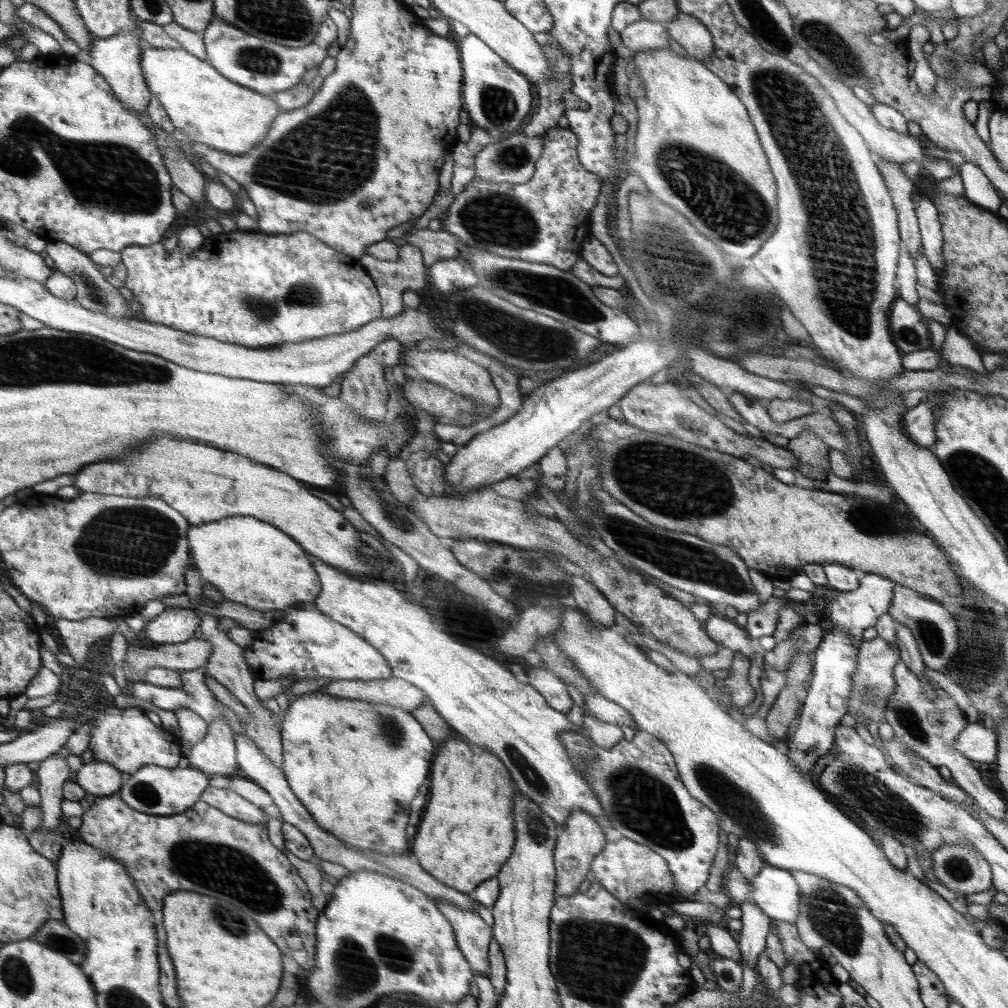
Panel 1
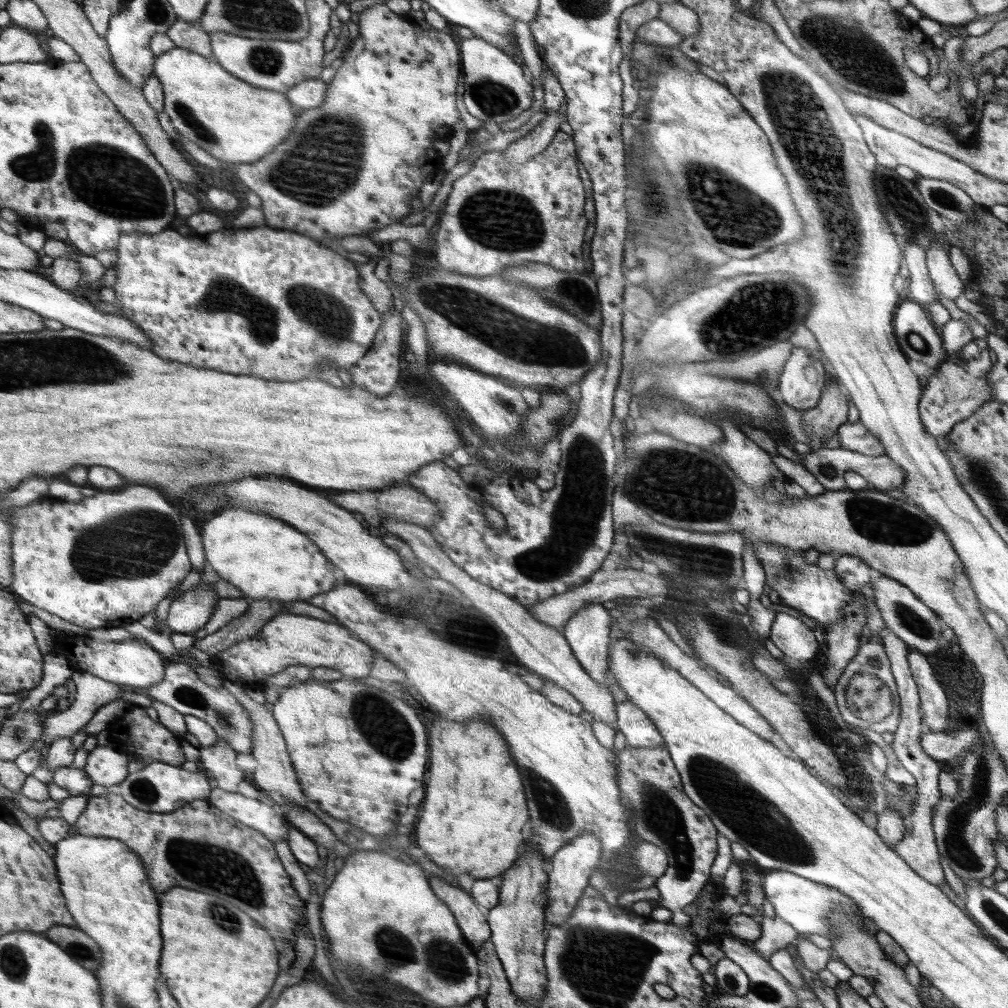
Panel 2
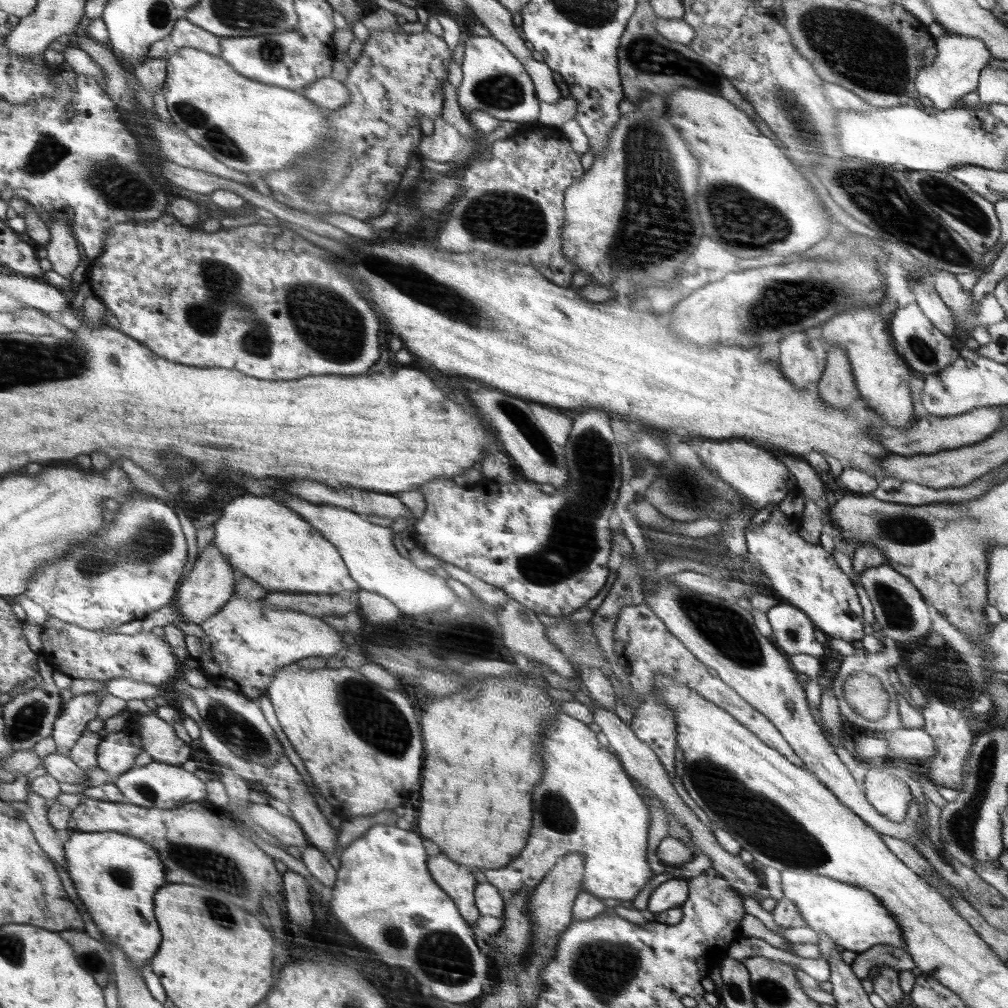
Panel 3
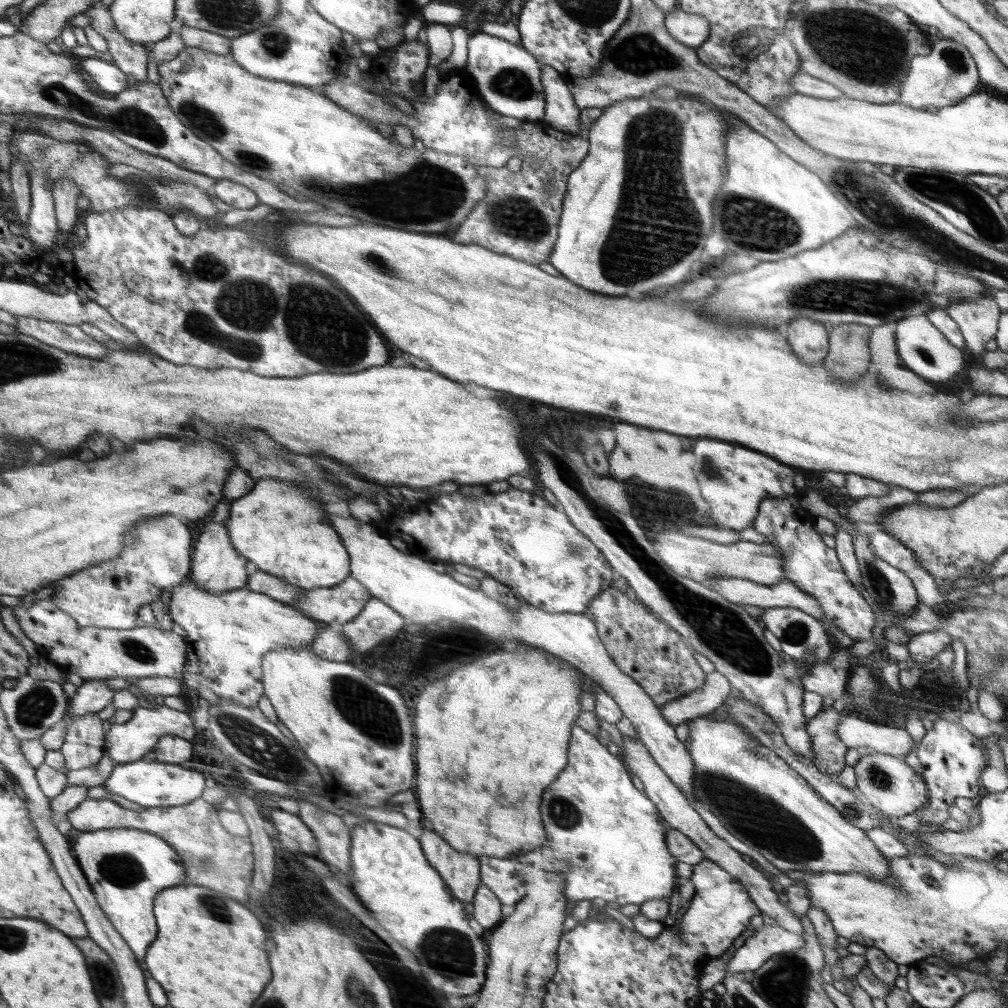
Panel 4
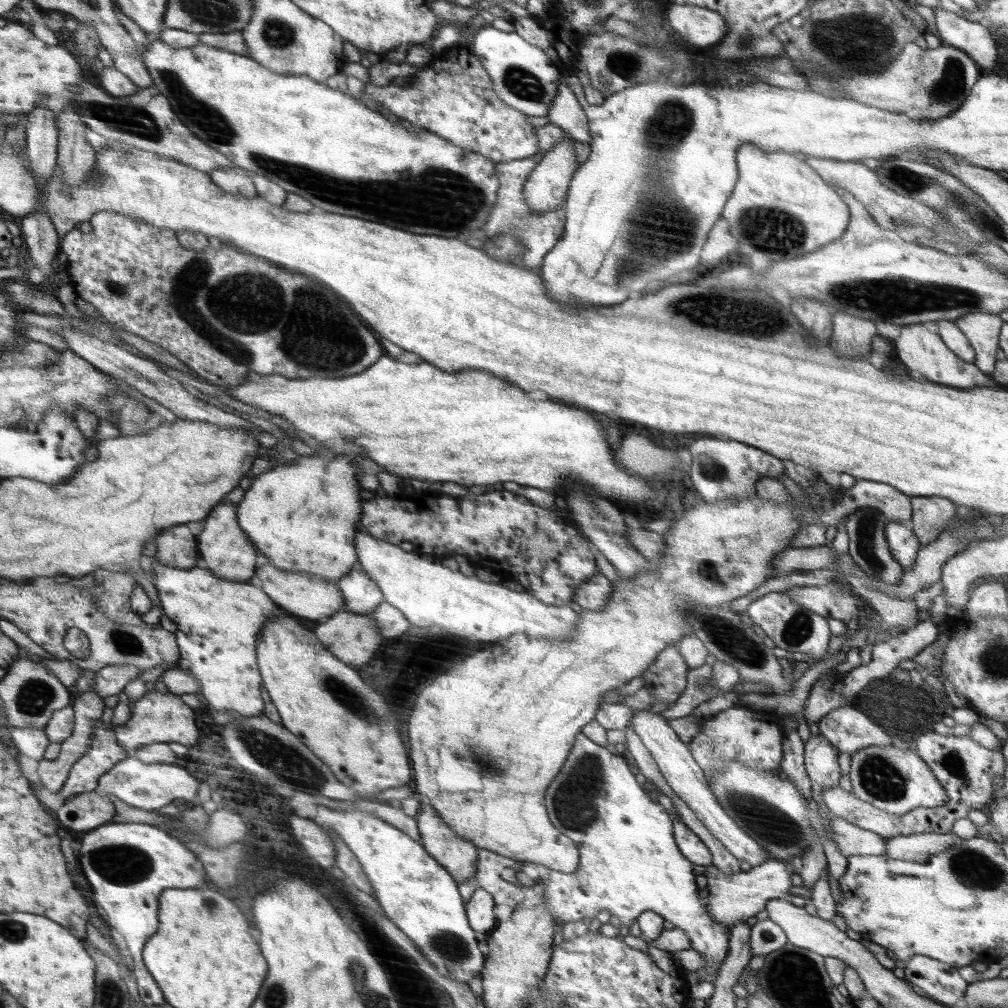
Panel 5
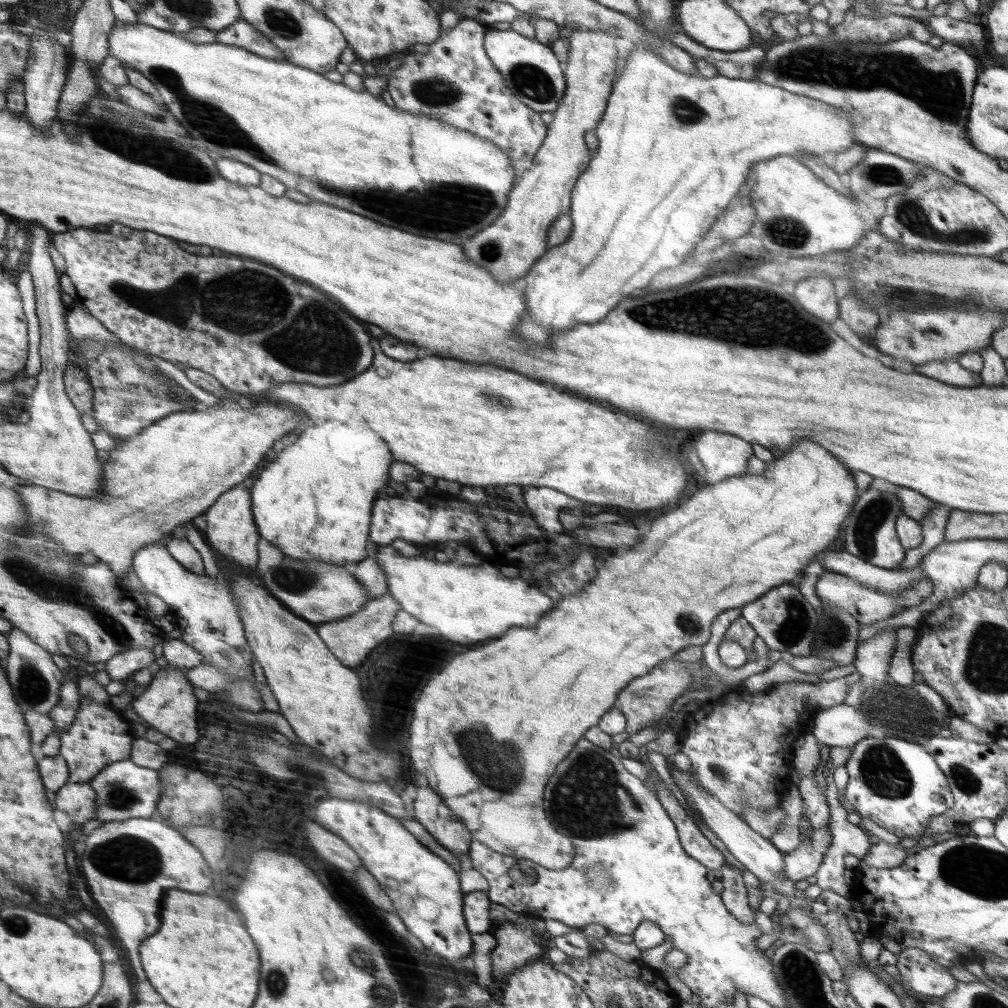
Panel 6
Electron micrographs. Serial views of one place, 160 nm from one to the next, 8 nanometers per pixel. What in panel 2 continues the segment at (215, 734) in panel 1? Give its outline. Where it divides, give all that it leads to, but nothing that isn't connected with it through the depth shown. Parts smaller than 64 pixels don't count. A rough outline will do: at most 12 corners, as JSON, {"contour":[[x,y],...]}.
{"contour":[[218,737],[201,746],[199,765],[236,793],[246,774],[236,765],[237,750]]}

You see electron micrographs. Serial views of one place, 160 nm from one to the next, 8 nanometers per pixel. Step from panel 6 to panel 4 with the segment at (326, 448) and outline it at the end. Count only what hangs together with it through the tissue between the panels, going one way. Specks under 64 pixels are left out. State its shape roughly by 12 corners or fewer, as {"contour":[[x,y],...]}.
{"contour":[[264,478],[231,502],[236,552],[300,588],[352,574],[308,490]]}

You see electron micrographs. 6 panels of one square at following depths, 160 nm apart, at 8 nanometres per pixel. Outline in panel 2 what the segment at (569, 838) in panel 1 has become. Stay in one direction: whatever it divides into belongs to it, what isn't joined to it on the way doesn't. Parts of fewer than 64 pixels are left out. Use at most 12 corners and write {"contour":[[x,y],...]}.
{"contour":[[578,835],[551,860],[546,928],[572,916],[600,862],[601,841]]}

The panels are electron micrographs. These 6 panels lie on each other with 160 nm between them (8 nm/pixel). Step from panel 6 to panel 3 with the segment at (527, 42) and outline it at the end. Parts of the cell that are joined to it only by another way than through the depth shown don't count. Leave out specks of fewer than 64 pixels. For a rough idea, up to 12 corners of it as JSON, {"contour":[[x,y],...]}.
{"contour":[[492,36],[464,48],[457,101],[500,121],[538,121],[525,65]]}

